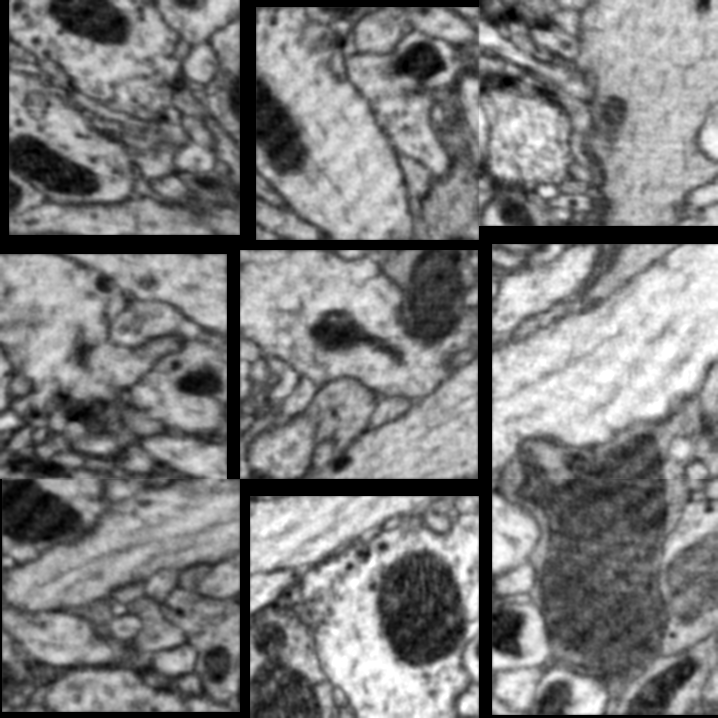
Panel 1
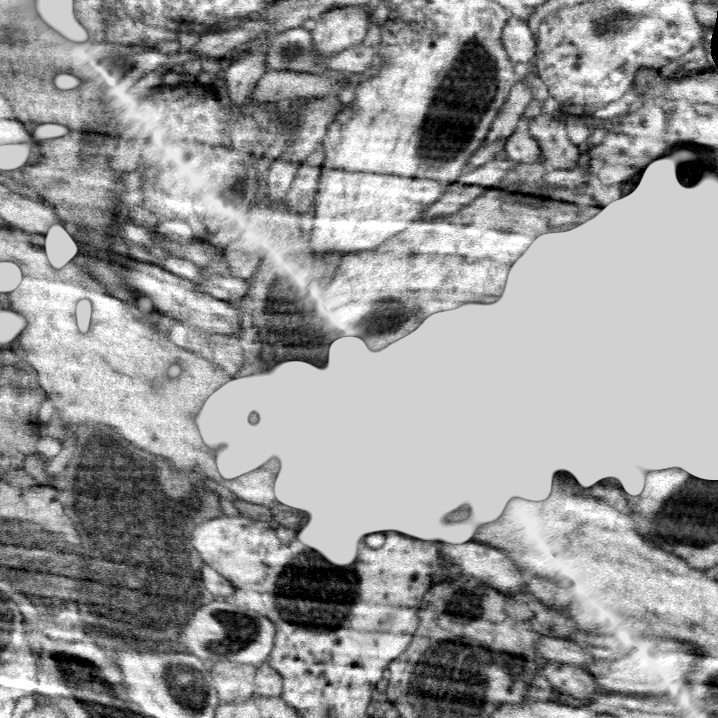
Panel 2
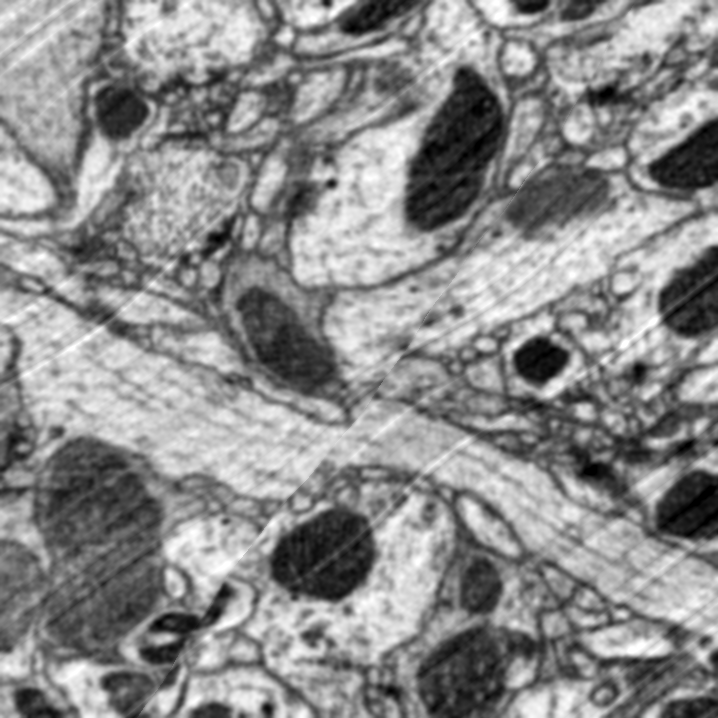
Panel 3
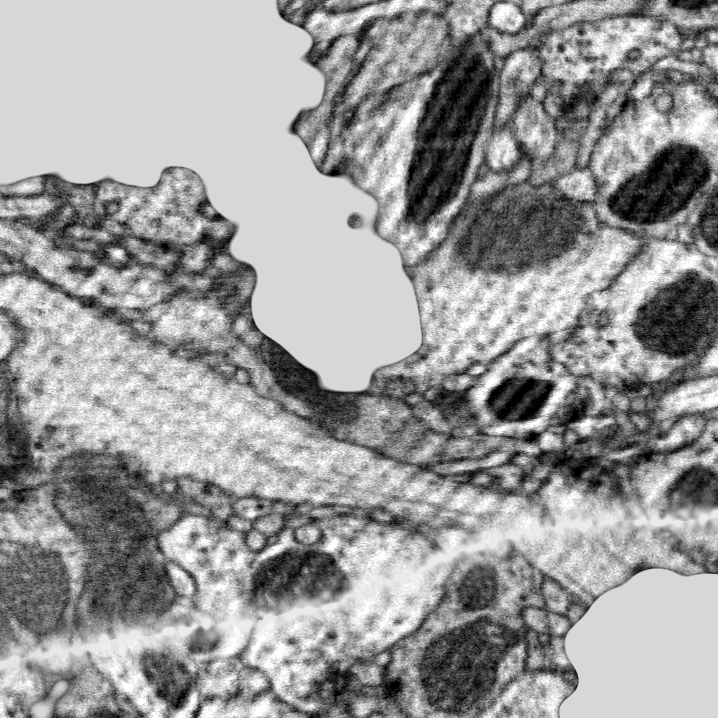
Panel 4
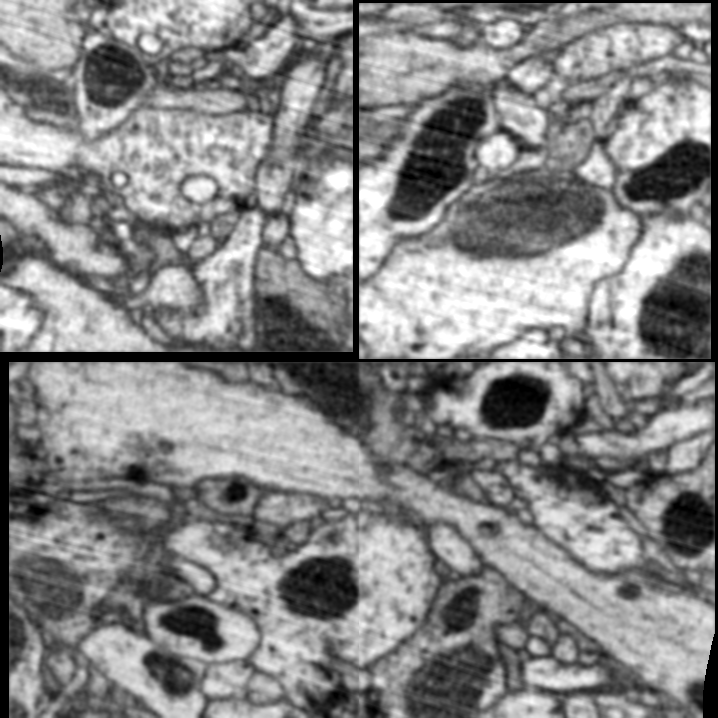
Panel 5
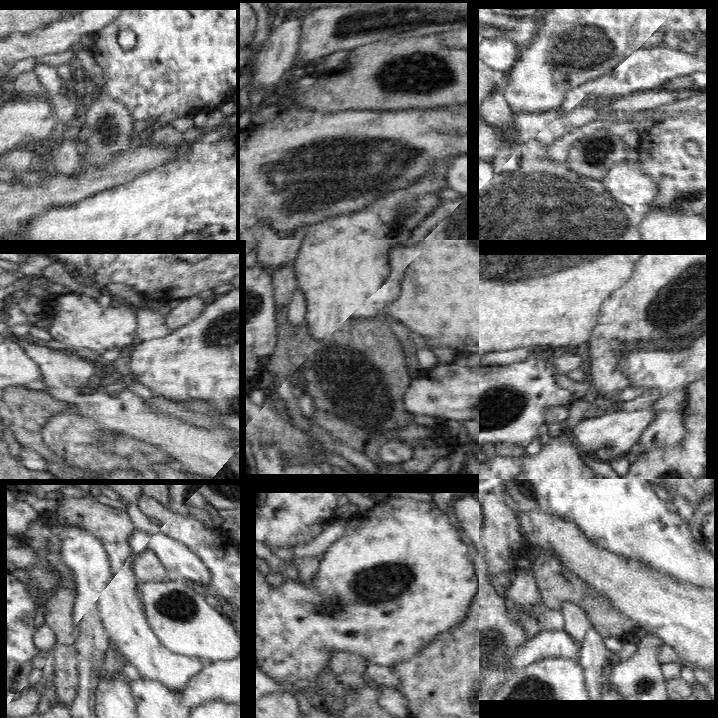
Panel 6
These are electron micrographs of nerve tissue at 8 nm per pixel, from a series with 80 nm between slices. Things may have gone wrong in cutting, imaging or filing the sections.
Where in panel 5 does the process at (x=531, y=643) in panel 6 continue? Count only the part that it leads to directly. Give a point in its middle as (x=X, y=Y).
(x=540, y=673)

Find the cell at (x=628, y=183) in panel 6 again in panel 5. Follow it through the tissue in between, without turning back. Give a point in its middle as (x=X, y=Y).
(x=598, y=170)

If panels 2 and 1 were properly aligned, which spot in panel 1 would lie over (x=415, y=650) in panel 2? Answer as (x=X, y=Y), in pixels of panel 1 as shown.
(x=316, y=679)

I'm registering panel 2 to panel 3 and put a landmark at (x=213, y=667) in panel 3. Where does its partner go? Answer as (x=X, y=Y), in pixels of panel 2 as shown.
(x=241, y=698)

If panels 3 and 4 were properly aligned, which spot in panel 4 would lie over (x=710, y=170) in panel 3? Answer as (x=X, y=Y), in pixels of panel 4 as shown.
(x=667, y=203)

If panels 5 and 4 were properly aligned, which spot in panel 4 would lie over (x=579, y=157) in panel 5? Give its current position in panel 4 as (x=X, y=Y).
(x=574, y=164)

